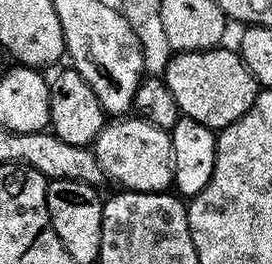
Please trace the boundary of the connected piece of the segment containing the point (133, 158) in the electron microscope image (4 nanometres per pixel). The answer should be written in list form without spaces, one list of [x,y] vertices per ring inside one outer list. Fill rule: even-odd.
[[[130,114],[127,120],[111,119],[100,130],[92,145],[94,160],[102,172],[118,186],[132,192],[164,192],[174,183],[172,142],[167,129],[152,126],[152,122],[139,120]]]

